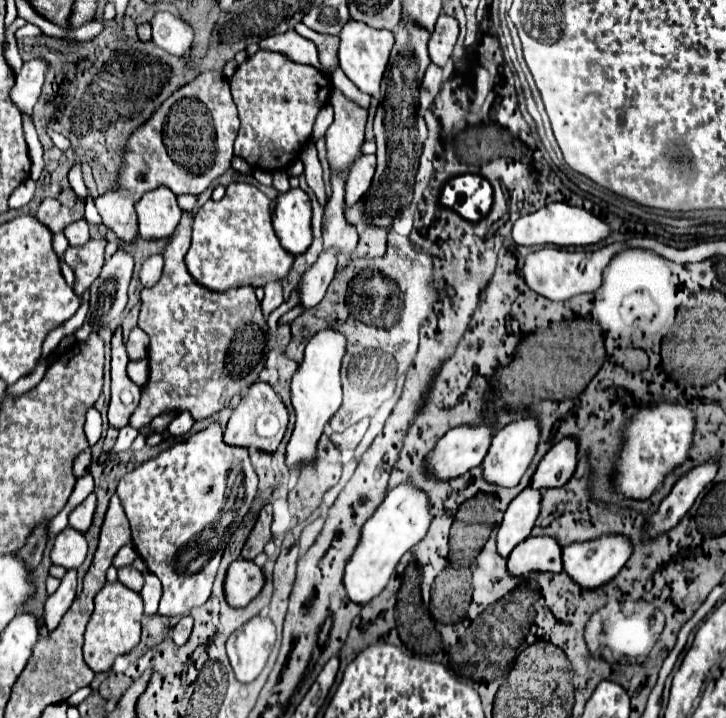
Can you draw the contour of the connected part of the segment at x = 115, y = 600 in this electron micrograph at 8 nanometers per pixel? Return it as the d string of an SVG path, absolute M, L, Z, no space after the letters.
M119 582L105 584L103 590L95 596L95 612L87 624L83 658L93 672L107 672L113 666L113 660L121 654L131 652L141 638L141 618L143 618L143 600L137 592L131 592Z

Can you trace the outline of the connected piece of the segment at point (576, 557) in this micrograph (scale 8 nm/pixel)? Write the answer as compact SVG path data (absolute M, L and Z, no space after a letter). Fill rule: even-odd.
M603 536L599 540L587 542L587 544L571 544L571 548L563 550L563 572L581 588L595 590L611 582L619 568L625 566L625 562L631 556L631 542L625 536Z

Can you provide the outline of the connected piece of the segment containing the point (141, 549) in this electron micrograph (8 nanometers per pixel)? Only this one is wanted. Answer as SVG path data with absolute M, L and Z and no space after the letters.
M211 424L207 430L197 432L185 442L173 444L157 458L145 462L133 472L125 474L117 486L117 496L131 524L133 544L137 554L145 560L147 570L153 572L163 584L163 596L157 614L183 616L189 608L201 606L211 594L213 574L219 568L223 548L233 532L239 528L243 516L257 494L257 474L251 468L247 448L235 448L223 442L223 430L219 424Z

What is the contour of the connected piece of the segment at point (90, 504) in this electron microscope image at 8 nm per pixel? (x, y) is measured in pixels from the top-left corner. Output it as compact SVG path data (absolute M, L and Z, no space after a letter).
M89 494L85 498L83 504L79 504L71 516L69 516L69 526L79 530L79 532L87 532L91 522L93 522L93 514L95 514L95 494Z

